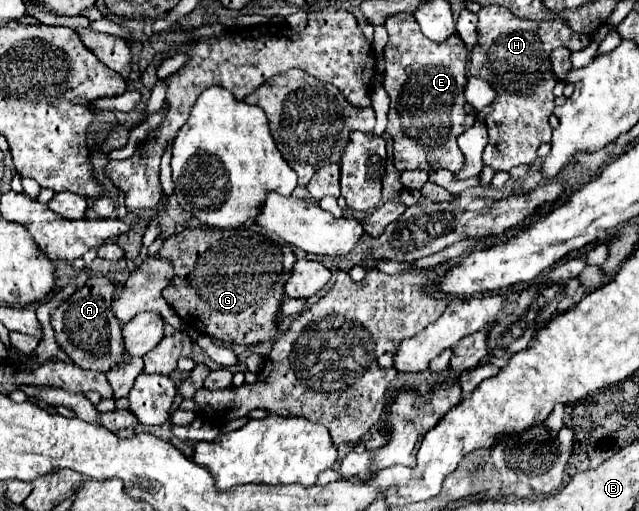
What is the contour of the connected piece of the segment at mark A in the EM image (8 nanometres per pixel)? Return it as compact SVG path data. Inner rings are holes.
M104 276L88 278L86 286L66 298L50 316L58 346L68 356L68 360L72 360L80 368L108 372L116 362L122 360L122 326L112 312L114 290L116 286Z

